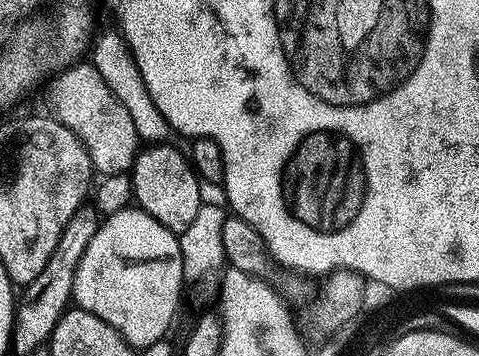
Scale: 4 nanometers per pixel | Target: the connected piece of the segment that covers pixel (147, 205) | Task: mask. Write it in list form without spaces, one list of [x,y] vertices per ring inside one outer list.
[[[151,144],[139,152],[132,168],[134,201],[137,208],[152,215],[152,219],[164,223],[164,227],[180,234],[186,230],[188,223],[192,223],[192,219],[196,219],[196,211],[200,211],[204,203],[201,189],[203,186],[189,156],[183,150],[181,153],[180,150],[173,149],[171,145]]]

